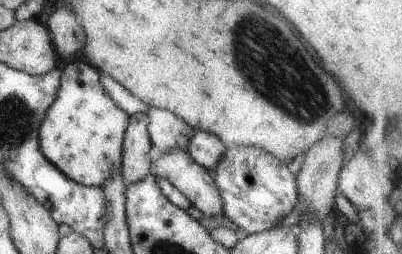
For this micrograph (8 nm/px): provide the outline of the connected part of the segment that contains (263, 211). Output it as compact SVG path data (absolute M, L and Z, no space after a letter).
M244 145L227 147L226 152L213 172L213 176L223 200L223 215L240 228L246 230L248 235L277 226L286 216L291 214L292 209L299 201L293 168L262 149Z

